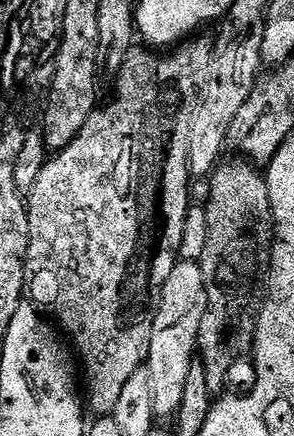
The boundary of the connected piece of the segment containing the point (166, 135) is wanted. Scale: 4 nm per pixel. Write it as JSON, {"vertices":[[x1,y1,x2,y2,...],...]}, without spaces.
{"vertices":[[198,34,193,38,187,38,173,50,163,52,151,50,146,46,131,48,128,58,124,58,124,66,120,66,120,74,112,84,114,101,107,106,106,112,95,110,88,118,88,122,84,122,84,130,80,130,80,134,76,134,76,138,72,138,69,146,53,153,47,159,44,170,40,170,40,178,36,178,36,186,32,186,28,193,26,213,28,214,30,241,26,255,26,287,24,292,43,313,49,314,55,321,58,319,66,327,67,334,74,339,74,344,78,347,79,354,82,355,82,364,86,367,84,392,88,397,89,411,91,408,92,411,98,412,94,414,102,418,109,417,114,413,116,401,120,398,124,385,128,383,128,378,132,378,132,374,136,374,136,370,143,367,150,359,152,326,156,322,156,310,160,302,162,287,164,282,168,282,168,274,172,274,174,265,180,260,178,251,180,250,180,238,184,232,184,218,192,207,192,200,190,200,192,177,188,162,188,138,194,129,194,118,200,103,202,87,206,84,206,75,210,73,214,57,214,40,202,35]]}

